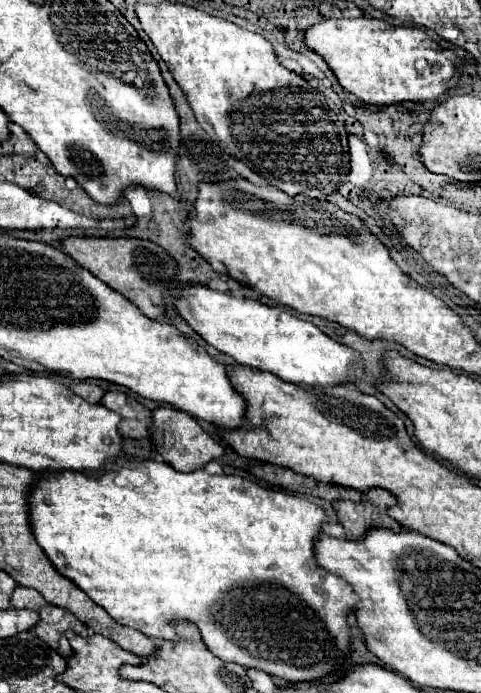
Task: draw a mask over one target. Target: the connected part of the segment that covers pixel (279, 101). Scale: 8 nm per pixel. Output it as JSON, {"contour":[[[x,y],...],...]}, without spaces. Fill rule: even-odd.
{"contour":[[[136,4],[136,14],[142,22],[142,30],[148,34],[182,88],[198,124],[214,142],[226,146],[230,156],[246,162],[256,174],[286,194],[324,198],[346,182],[350,152],[344,122],[338,118],[338,112],[330,108],[322,92],[314,92],[302,76],[280,66],[272,44],[266,38],[182,4]]]}

